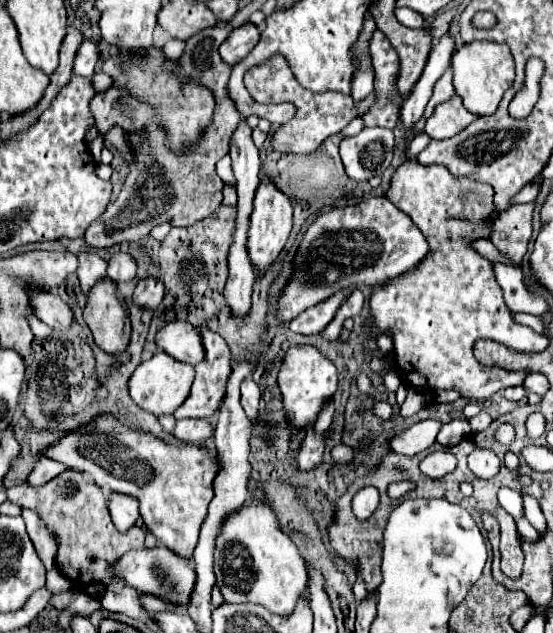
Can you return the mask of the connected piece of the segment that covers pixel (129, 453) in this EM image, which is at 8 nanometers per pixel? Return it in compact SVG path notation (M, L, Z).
M100 414L90 424L70 430L56 444L42 452L72 470L92 476L100 488L136 496L144 524L158 538L158 544L180 556L192 556L206 510L214 498L212 482L218 474L218 456L208 446L168 444L150 432L126 426L112 414Z

